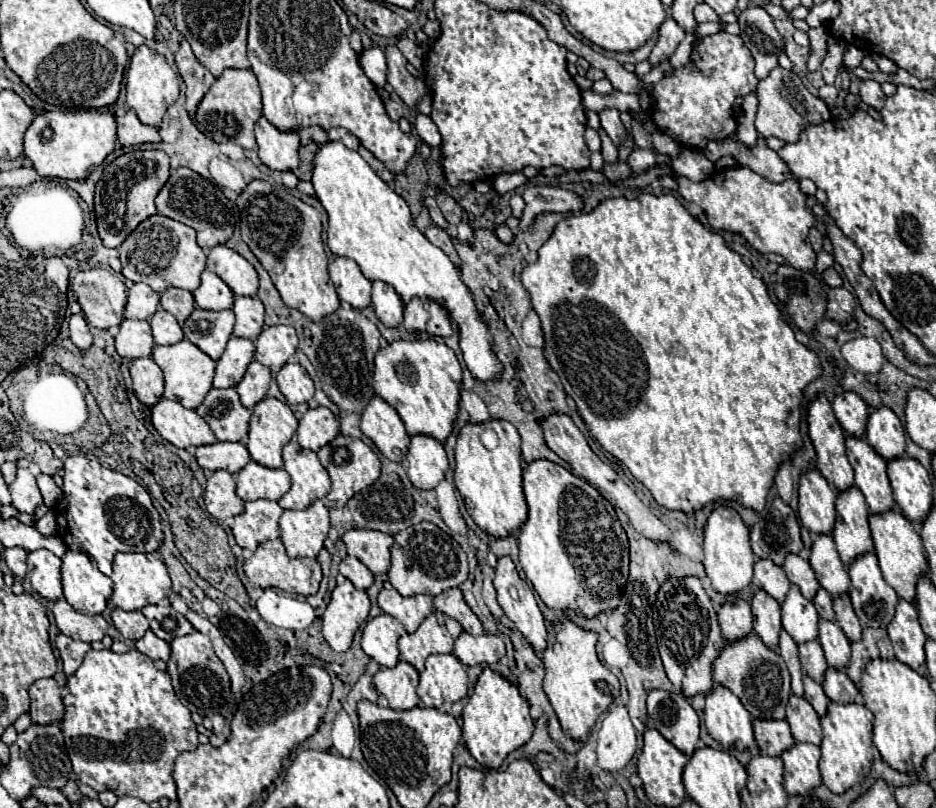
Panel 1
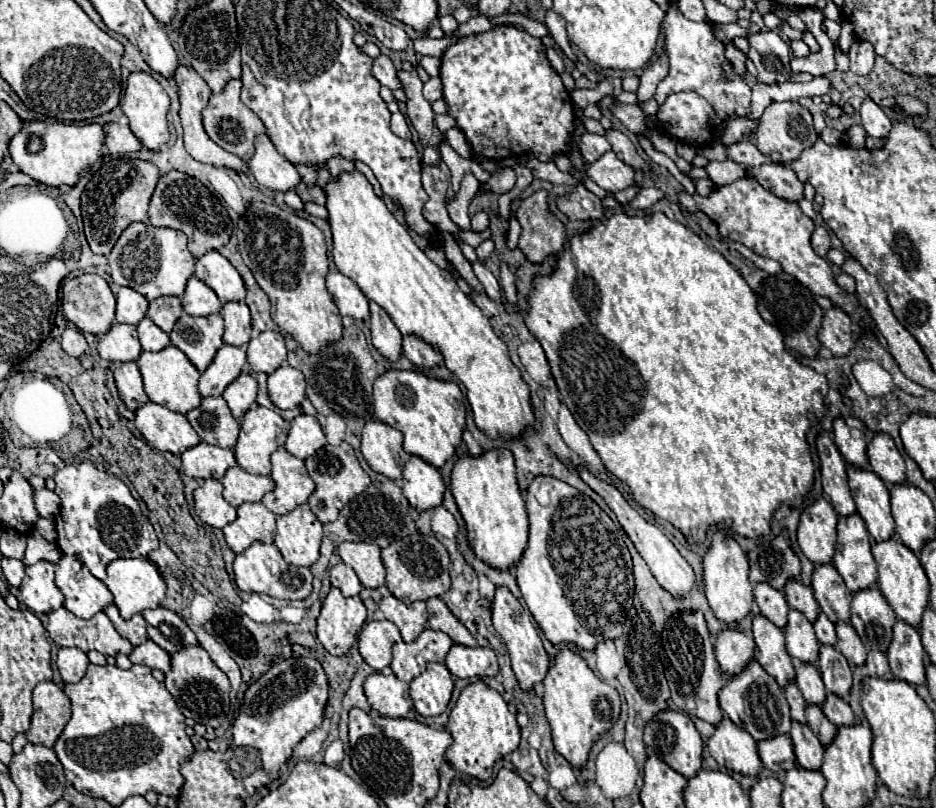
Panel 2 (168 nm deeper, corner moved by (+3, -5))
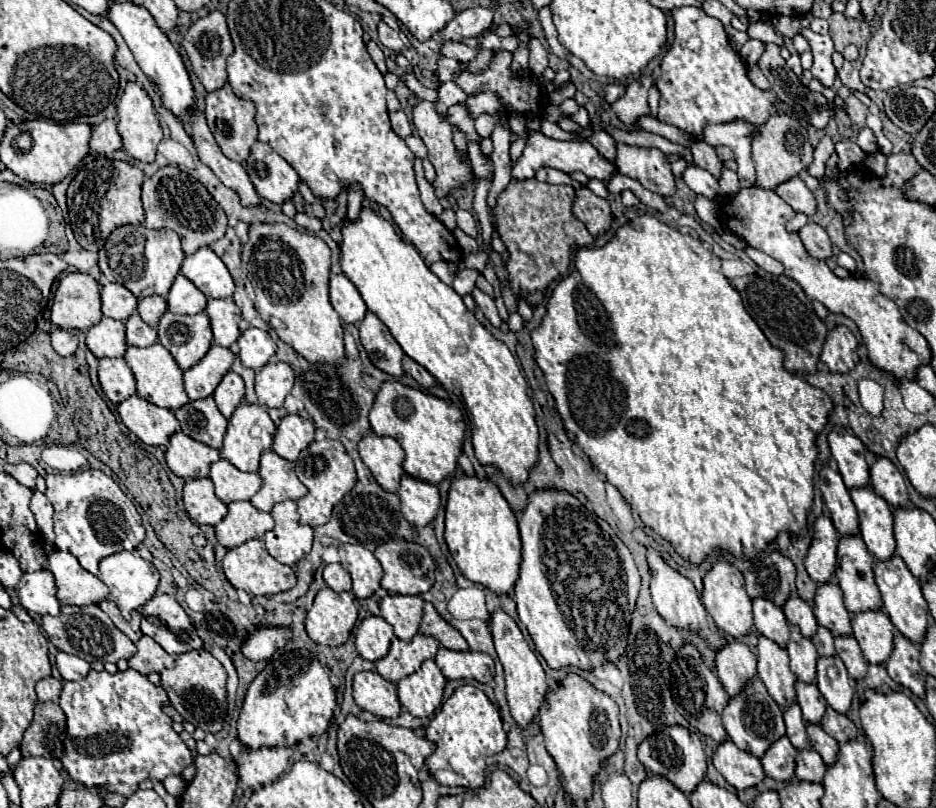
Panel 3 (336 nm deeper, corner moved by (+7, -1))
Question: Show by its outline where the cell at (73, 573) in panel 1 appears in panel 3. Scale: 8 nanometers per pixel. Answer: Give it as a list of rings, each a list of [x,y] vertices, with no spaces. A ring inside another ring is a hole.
[[[53,550],[49,556],[49,570],[55,576],[57,598],[61,604],[89,606],[109,598],[109,588],[97,576],[81,568],[71,552]]]

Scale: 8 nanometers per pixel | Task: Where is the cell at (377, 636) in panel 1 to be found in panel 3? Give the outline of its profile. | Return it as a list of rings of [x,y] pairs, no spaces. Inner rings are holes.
[[[371,616],[359,624],[355,636],[355,648],[359,656],[363,656],[365,660],[377,662],[389,652],[389,644],[393,636],[395,636],[393,626],[385,618]]]

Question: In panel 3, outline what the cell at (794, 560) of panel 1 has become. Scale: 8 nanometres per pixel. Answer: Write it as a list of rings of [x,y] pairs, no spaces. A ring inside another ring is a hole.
[[[791,596],[787,604],[783,606],[783,612],[791,624],[797,624],[801,628],[801,634],[807,638],[813,638],[817,632],[817,620],[813,616],[813,608],[809,602],[805,602],[799,596]]]

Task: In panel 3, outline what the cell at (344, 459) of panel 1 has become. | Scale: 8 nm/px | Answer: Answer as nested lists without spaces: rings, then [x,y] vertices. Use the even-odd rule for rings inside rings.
[[[321,440],[321,442],[311,442],[309,448],[305,448],[299,458],[295,460],[295,472],[297,478],[309,488],[309,494],[303,496],[297,506],[299,506],[299,514],[301,514],[301,522],[309,524],[309,526],[321,526],[325,524],[331,516],[331,510],[337,502],[341,502],[341,498],[355,486],[357,482],[357,474],[355,474],[355,466],[353,460],[349,458],[349,454],[345,452],[345,446],[339,440]]]

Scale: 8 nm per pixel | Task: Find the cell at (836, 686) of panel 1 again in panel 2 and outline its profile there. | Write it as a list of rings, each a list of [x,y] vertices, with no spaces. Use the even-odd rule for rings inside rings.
[[[831,692],[827,694],[827,700],[823,702],[821,710],[837,728],[855,724],[855,716],[853,716],[851,706],[845,700],[839,700],[839,696],[831,696]]]

